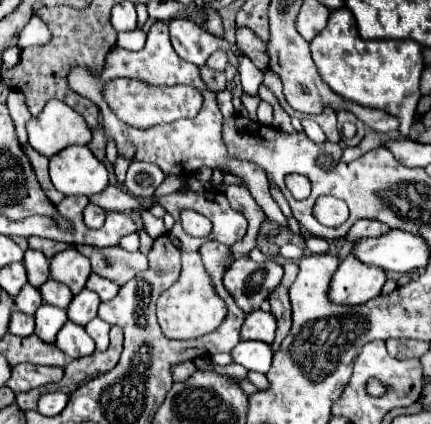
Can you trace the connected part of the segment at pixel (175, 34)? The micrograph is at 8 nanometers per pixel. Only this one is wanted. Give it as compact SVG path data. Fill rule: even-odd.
M174 18L168 26L170 26L170 40L176 54L198 68L202 68L210 52L216 52L216 50L225 49L235 55L243 54L236 44L218 40L216 36L208 34L202 26L198 26L188 18Z

